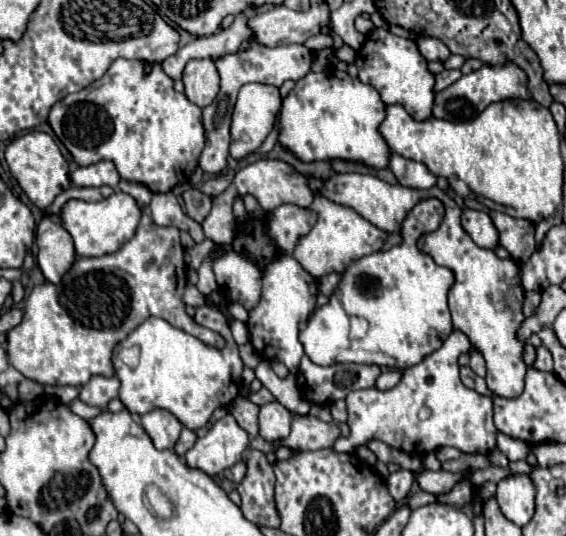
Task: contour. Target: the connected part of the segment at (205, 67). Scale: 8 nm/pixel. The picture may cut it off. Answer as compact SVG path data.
M190 60L184 68L184 94L190 102L204 108L208 106L218 94L218 72L214 60Z

